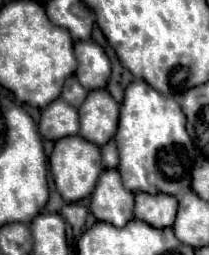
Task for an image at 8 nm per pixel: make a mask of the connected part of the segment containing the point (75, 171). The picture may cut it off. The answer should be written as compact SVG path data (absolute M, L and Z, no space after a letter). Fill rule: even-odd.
M81 135L63 137L55 143L55 149L49 157L49 167L51 167L51 175L55 179L55 185L57 185L57 191L61 193L61 197L67 203L75 203L75 201L81 201L91 195L93 185L97 183L97 177L103 169L101 151L97 145L93 145L91 141L85 141Z

